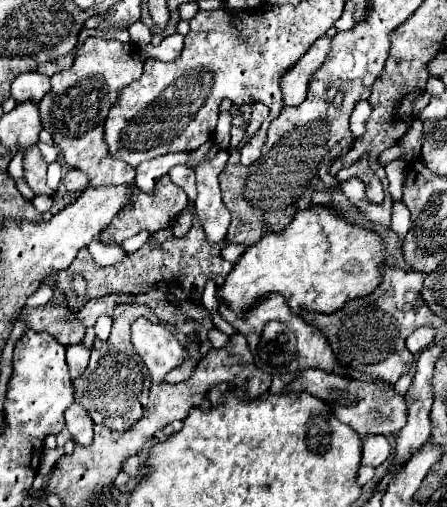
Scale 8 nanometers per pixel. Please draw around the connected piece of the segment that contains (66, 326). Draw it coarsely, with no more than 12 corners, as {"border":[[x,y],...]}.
{"border":[[48,302],[22,310],[32,330],[46,330],[60,344],[82,342],[86,330],[66,306]]}

